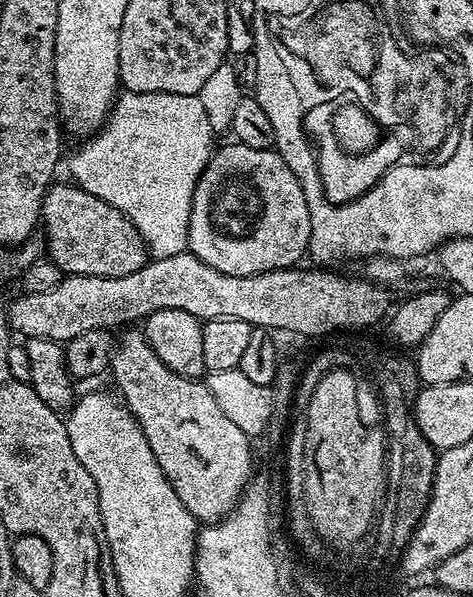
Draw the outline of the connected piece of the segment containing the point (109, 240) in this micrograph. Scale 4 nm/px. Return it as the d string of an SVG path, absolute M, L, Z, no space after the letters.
M55 182L50 185L42 203L41 227L46 227L45 247L48 258L66 276L95 276L96 278L124 278L124 274L132 274L140 270L148 262L148 253L144 238L132 226L132 222L108 202L96 198L96 194L88 194L73 182L61 184Z

